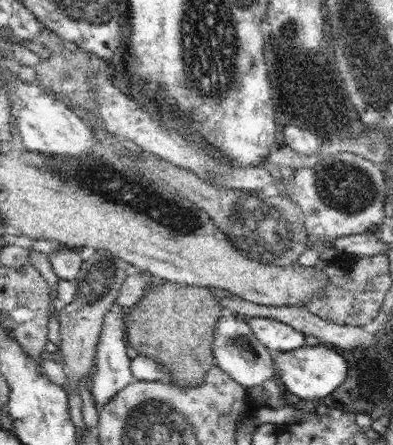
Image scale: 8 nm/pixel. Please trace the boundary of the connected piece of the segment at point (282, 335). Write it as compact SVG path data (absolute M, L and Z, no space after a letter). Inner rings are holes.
M255 318L255 320L246 320L246 322L252 328L255 337L267 349L284 353L305 346L306 335L301 330L292 328L279 320Z

